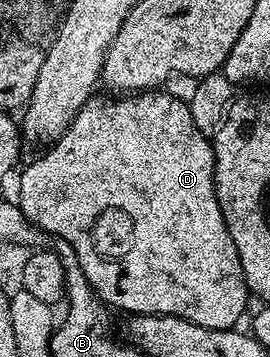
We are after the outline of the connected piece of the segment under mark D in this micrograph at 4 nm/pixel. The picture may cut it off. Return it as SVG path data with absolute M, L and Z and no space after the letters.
M148 91L148 92L145 92L145 93L137 93L137 94L134 94L134 95L115 95L115 96L111 96L111 95L106 95L106 96L107 96L107 97L99 97L99 96L100 96L100 95L92 95L92 96L91 96L91 98L90 98L90 99L89 99L89 100L88 100L88 101L87 101L87 102L86 102L86 103L85 103L85 107L81 107L81 111L77 111L77 115L76 115L76 116L75 116L75 118L74 118L74 119L73 119L73 123L69 123L69 127L68 127L68 128L67 128L67 129L66 129L66 130L65 130L65 131L64 131L64 132L63 132L63 133L62 133L62 135L61 135L61 136L60 136L60 137L58 137L58 138L57 138L57 140L56 140L56 141L55 141L55 142L53 142L53 144L52 144L52 145L51 145L51 146L50 146L50 148L48 148L48 149L51 149L51 150L49 150L49 151L48 151L48 153L47 153L47 154L45 154L45 155L44 155L44 157L39 157L39 158L37 158L37 159L36 159L36 161L35 161L35 162L33 162L33 163L32 163L32 165L27 165L27 166L25 166L25 165L26 165L26 164L24 164L24 165L23 165L23 166L22 166L22 169L23 169L23 168L24 168L24 169L23 169L23 174L21 174L21 175L20 175L20 177L19 177L19 197L18 197L18 196L17 196L17 204L18 204L18 207L19 207L19 210L20 210L20 211L21 211L21 212L23 212L23 214L24 214L24 215L25 215L25 217L26 217L26 218L27 218L27 219L29 219L29 221L30 221L30 222L31 222L31 223L33 223L33 224L34 224L34 225L36 225L36 226L38 226L38 228L39 228L39 229L40 229L40 230L41 230L41 231L42 231L42 232L43 232L43 233L44 233L44 234L47 234L47 233L52 233L52 235L53 235L53 236L52 236L52 238L55 238L55 239L58 239L58 240L61 240L61 241L64 241L64 242L65 242L65 243L69 243L69 247L73 247L73 255L77 255L77 263L78 263L78 264L79 264L79 266L80 266L80 267L81 267L81 271L82 271L82 272L83 272L83 274L84 274L84 275L85 275L85 279L86 279L86 280L87 280L87 281L88 281L88 283L89 283L89 284L90 284L90 285L91 285L91 286L92 286L92 287L93 287L93 291L94 291L94 292L95 292L95 293L96 293L96 295L97 295L97 296L99 296L99 299L100 299L100 301L102 301L102 302L103 302L103 304L104 304L104 305L106 305L106 306L108 306L108 307L110 307L110 308L111 308L111 309L112 309L112 310L115 310L115 309L124 309L124 311L125 311L125 312L124 312L124 314L127 314L127 315L134 315L134 314L137 314L137 313L160 313L160 314L161 314L161 315L173 315L173 316L174 316L174 317L180 317L180 318L181 318L181 319L189 319L189 323L197 323L197 327L209 327L209 328L210 328L210 329L233 329L233 328L236 328L236 326L238 326L238 325L239 325L239 324L240 324L240 323L239 323L239 322L238 322L238 321L239 321L239 320L241 320L241 319L242 319L242 320L244 320L244 317L245 317L245 311L246 311L246 301L247 301L247 297L248 297L248 294L249 294L249 290L248 290L248 288L247 288L247 284L246 284L246 283L245 283L245 275L244 275L244 274L243 274L243 272L242 272L242 271L241 271L241 259L240 259L240 258L239 258L239 256L238 256L238 255L237 255L237 247L233 247L233 235L229 235L229 227L228 227L228 226L227 226L227 224L226 224L226 223L225 223L225 219L224 219L224 218L223 218L223 216L222 216L222 215L221 215L221 207L220 207L220 206L219 206L219 200L218 200L218 199L217 199L217 195L216 195L216 194L215 194L215 147L214 147L214 144L213 144L213 141L212 141L212 138L211 138L211 137L210 137L210 136L208 136L208 134L206 134L206 133L203 133L203 132L202 132L202 131L200 131L200 130L199 130L199 128L198 128L198 127L197 127L197 123L193 123L193 115L192 115L192 114L191 114L191 107L190 107L190 104L188 104L188 102L186 102L186 101L182 101L182 100L181 100L181 99L173 99L173 95L169 95L169 94L168 94L168 93L167 93L167 92L165 92L165 91Z

